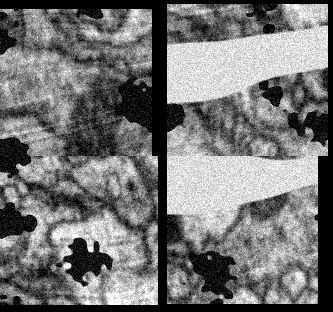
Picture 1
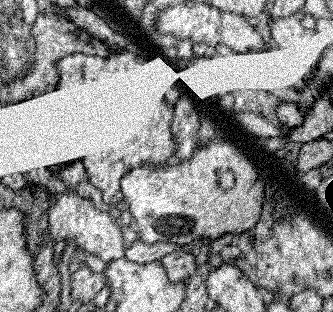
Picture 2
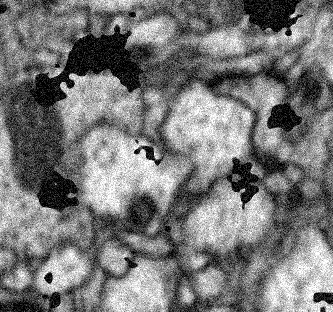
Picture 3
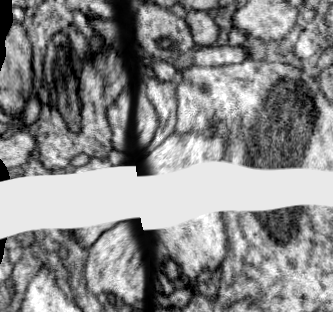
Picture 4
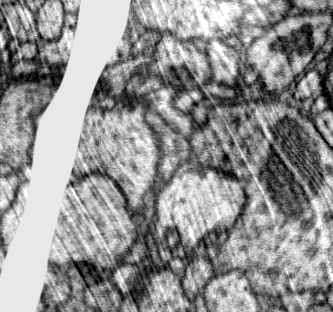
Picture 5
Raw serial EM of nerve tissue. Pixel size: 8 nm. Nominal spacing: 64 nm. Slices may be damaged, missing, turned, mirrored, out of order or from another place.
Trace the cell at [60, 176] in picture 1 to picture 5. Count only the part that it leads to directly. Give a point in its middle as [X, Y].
[22, 24]

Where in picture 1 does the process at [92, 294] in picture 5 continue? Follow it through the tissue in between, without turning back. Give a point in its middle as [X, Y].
[265, 152]

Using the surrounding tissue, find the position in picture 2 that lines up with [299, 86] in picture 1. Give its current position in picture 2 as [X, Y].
[132, 228]

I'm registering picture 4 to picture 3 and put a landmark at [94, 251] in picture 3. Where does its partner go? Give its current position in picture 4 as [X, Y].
[214, 309]

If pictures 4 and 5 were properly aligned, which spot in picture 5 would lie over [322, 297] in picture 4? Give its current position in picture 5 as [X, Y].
[309, 274]

